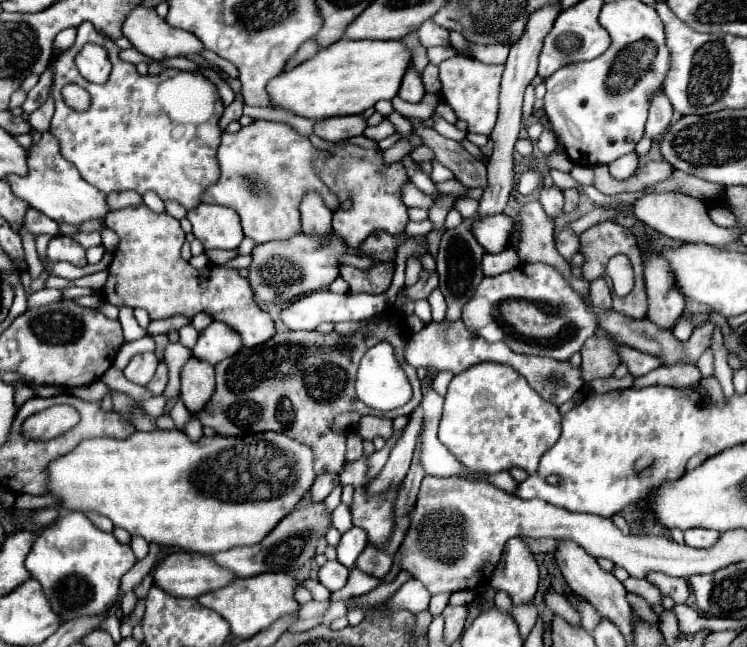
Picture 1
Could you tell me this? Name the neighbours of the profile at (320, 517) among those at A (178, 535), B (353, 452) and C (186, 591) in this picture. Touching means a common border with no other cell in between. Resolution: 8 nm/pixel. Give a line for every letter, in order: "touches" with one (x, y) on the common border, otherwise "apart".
A: touches (258, 541)
B: apart
C: touches (222, 567)

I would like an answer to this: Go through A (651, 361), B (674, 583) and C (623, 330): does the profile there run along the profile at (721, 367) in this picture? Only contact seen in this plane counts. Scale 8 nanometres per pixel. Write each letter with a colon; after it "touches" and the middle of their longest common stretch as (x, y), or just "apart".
A: apart
B: apart
C: touches (711, 336)

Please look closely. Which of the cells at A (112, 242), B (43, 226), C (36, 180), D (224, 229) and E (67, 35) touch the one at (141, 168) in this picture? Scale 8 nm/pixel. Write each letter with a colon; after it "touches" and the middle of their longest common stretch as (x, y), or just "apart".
A: apart
B: apart
C: touches (75, 165)
D: touches (194, 207)
E: touches (71, 44)

